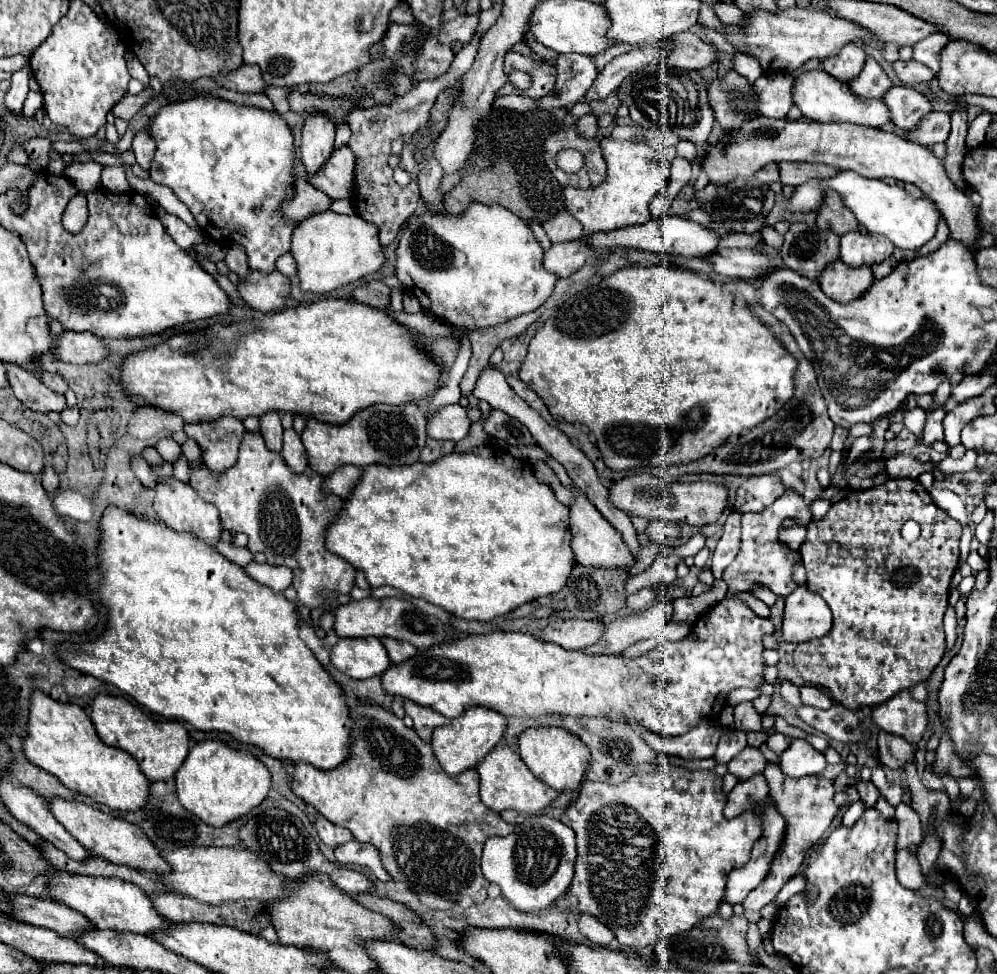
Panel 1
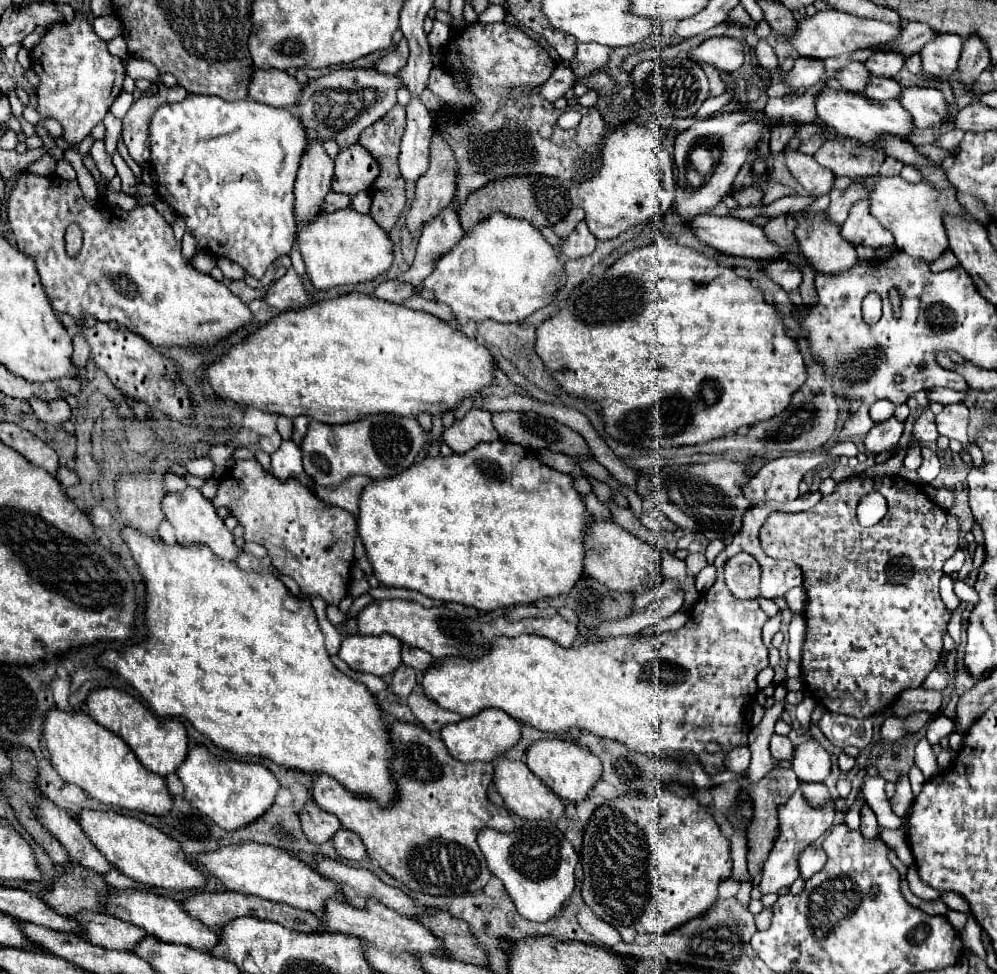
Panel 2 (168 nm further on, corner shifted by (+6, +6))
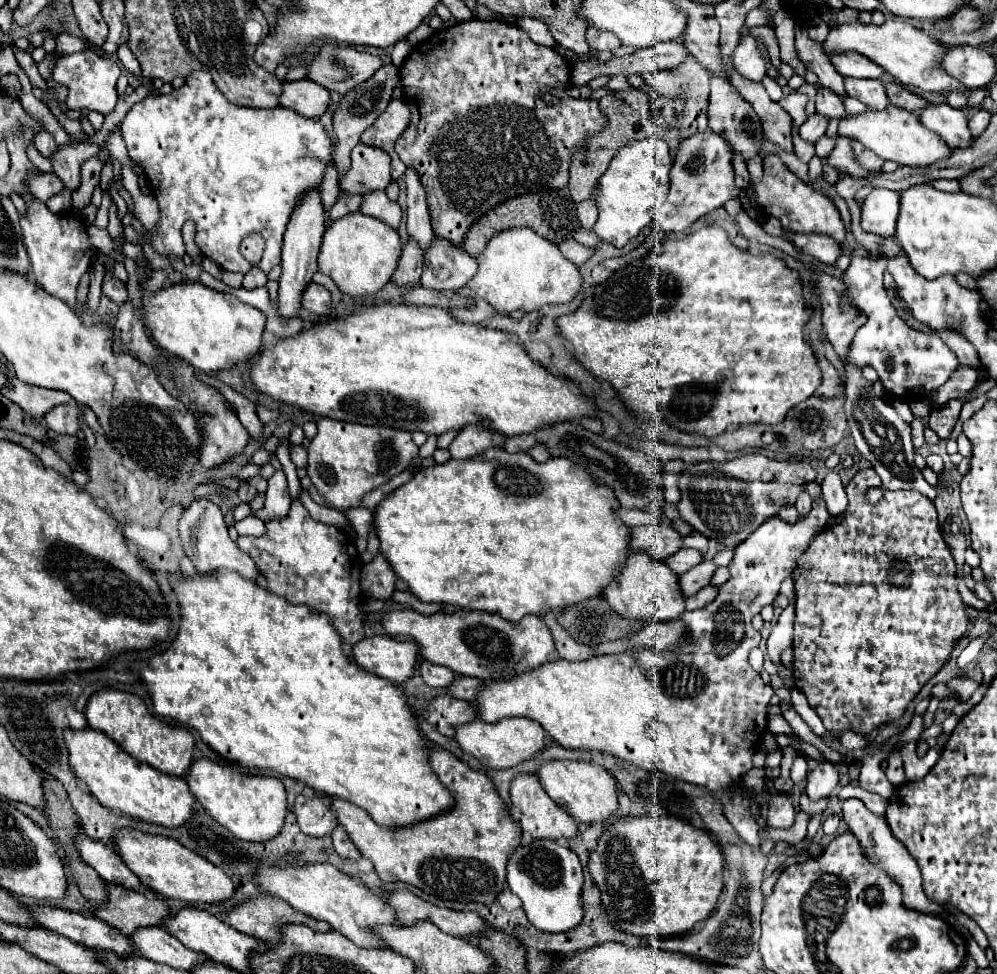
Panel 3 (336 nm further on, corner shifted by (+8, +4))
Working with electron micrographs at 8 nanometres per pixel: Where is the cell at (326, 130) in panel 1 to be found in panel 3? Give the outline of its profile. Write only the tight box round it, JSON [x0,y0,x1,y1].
[277,192,325,318]

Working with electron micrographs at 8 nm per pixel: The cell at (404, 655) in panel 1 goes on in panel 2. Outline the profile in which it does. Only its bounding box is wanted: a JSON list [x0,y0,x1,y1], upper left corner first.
[401,644,433,672]

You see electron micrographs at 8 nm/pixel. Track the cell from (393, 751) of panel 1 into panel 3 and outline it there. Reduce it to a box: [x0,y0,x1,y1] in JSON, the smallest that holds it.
[333,748,521,904]

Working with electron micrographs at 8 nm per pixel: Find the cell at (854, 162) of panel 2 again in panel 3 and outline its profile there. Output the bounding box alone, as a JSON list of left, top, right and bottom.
[853,142,883,170]

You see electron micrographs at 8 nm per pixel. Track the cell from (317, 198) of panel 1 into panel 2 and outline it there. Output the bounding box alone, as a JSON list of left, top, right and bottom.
[321,192,351,212]

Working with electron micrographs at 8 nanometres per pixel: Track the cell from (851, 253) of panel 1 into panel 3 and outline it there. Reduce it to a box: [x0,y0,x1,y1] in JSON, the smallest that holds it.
[861,188,899,236]

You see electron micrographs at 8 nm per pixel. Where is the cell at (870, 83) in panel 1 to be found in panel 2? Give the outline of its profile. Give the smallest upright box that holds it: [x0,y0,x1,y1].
[865,76,901,100]

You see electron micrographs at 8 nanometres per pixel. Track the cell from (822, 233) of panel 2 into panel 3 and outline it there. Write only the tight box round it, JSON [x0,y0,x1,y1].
[755,154,845,242]

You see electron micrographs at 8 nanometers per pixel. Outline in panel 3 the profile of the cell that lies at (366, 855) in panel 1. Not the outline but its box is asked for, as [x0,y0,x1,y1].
[331,826,361,860]

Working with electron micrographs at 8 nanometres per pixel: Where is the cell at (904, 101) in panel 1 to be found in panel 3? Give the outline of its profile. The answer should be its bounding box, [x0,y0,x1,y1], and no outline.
[921,104,973,148]

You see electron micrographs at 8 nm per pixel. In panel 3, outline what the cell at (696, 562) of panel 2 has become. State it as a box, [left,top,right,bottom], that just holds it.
[681,560,717,596]

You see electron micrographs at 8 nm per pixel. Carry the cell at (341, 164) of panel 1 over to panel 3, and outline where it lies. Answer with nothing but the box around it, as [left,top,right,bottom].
[341,142,391,194]

